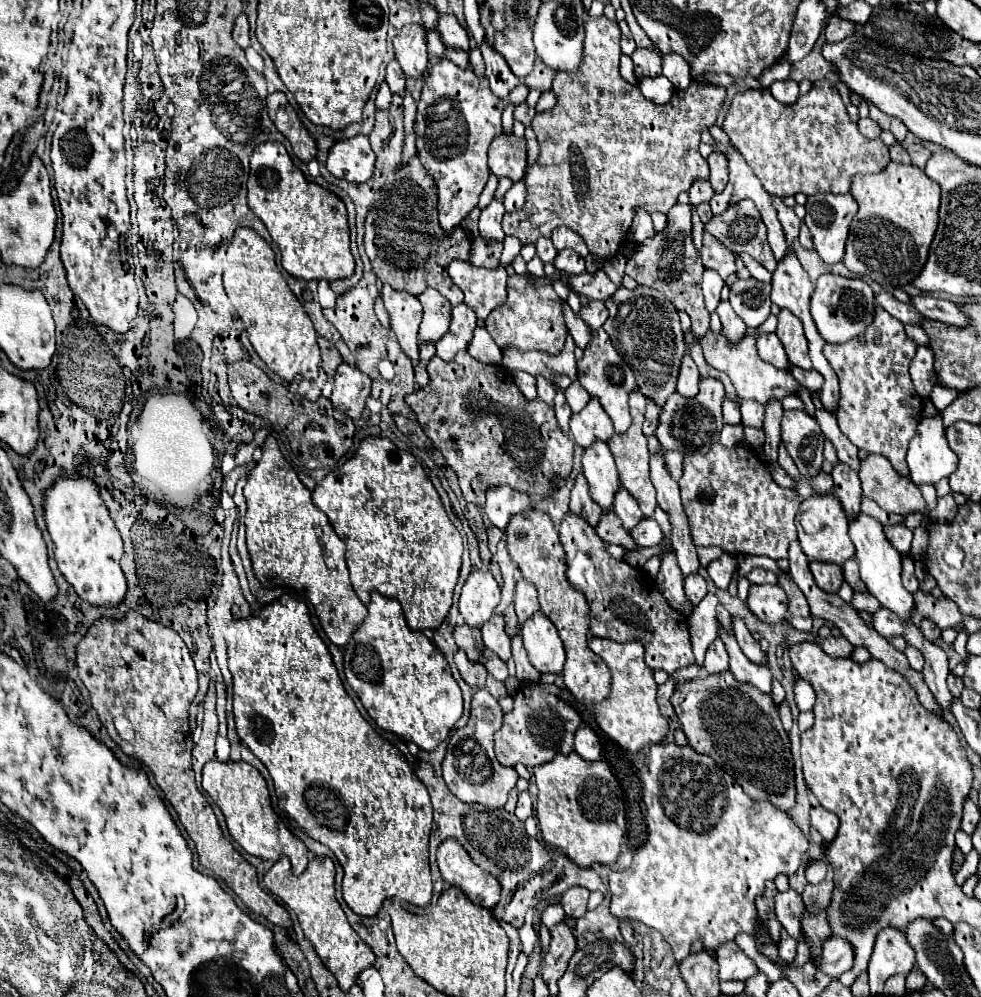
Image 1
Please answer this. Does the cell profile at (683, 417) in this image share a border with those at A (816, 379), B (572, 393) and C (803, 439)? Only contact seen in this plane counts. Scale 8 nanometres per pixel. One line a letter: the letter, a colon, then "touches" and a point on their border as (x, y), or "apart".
A: apart
B: apart
C: apart

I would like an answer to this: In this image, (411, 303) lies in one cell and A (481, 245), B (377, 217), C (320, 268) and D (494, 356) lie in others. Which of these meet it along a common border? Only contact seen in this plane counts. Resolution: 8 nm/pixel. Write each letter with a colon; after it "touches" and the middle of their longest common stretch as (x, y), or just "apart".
A: apart
B: touches (400, 289)
C: apart
D: apart

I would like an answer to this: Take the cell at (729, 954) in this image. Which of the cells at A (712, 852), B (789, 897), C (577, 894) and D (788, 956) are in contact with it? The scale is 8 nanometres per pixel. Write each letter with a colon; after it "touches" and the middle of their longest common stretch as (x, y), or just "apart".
A: touches (724, 944)
B: apart
C: apart
D: apart

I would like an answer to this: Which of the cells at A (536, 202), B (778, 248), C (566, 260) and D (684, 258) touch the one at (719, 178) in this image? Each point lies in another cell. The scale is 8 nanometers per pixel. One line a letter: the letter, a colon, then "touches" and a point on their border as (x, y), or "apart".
A: touches (709, 169)
B: touches (727, 169)
C: apart
D: apart

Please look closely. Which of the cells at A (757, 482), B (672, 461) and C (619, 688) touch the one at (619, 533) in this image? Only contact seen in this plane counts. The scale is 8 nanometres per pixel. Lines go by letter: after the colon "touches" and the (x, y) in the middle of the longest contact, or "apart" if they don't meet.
A: apart
B: apart
C: apart

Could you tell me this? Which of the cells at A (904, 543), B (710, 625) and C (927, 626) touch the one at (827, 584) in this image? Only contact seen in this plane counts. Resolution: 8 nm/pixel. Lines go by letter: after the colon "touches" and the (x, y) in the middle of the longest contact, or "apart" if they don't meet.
A: apart
B: apart
C: apart

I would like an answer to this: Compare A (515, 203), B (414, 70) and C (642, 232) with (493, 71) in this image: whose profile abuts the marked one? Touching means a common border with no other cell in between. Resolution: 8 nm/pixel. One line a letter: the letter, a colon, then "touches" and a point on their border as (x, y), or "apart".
A: apart
B: apart
C: apart

